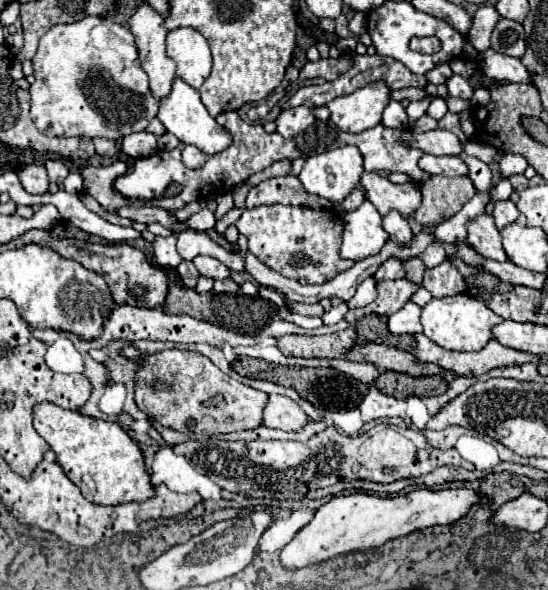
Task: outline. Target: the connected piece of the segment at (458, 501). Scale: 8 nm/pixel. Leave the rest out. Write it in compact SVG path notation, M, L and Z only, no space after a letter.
M419 488L405 496L371 496L365 492L335 496L323 504L309 524L305 524L293 540L281 550L281 566L287 570L299 570L305 566L321 564L325 560L349 554L349 552L367 552L383 546L387 540L407 536L415 530L423 530L435 524L453 524L473 504L483 504L483 498L471 488L457 490L427 490Z

